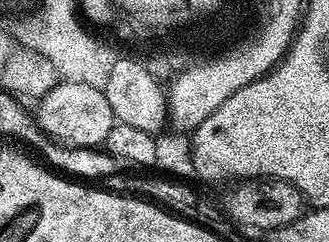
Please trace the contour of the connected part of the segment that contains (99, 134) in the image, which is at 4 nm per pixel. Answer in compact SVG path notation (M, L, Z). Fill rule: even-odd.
M78 80L72 82L58 81L48 92L42 94L35 106L35 117L39 128L56 142L73 148L104 147L107 132L111 132L115 121L111 112L111 104L107 104L104 89L91 84L83 84Z

